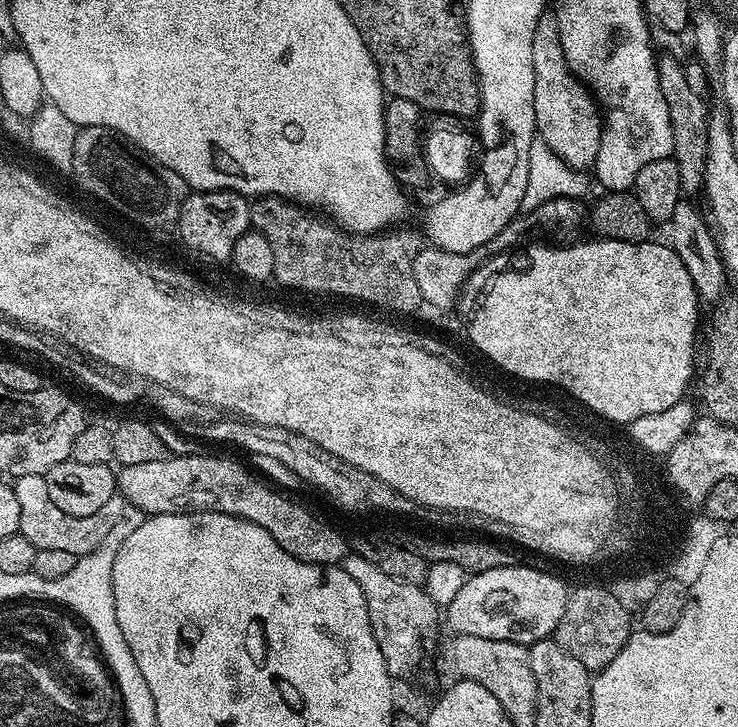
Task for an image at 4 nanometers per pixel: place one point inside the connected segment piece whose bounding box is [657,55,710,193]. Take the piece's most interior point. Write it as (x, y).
(689, 113)

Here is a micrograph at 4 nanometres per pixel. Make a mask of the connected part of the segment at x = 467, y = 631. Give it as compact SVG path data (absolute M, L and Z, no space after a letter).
M509 562L506 566L473 572L465 579L461 590L446 607L448 624L456 636L509 640L527 646L539 640L549 639L555 633L558 622L566 610L569 591L569 585L564 585L558 577L551 576L540 568L527 568L524 564Z

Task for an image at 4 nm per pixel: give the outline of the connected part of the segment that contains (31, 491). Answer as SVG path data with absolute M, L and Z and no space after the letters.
M26 474L15 477L12 484L14 498L18 498L19 535L26 538L26 542L33 544L37 550L66 550L77 558L90 554L107 536L121 523L120 515L126 509L126 501L120 494L110 498L98 514L90 514L86 518L78 518L70 514L62 514L54 502L50 502L50 494L46 490L44 476Z

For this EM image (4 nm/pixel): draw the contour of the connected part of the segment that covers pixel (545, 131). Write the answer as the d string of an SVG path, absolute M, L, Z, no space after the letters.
M562 38L556 40L556 52L536 52L534 60L534 118L539 139L544 140L554 154L577 170L588 170L595 165L602 112L591 91L585 88L568 68L566 54L562 54Z

